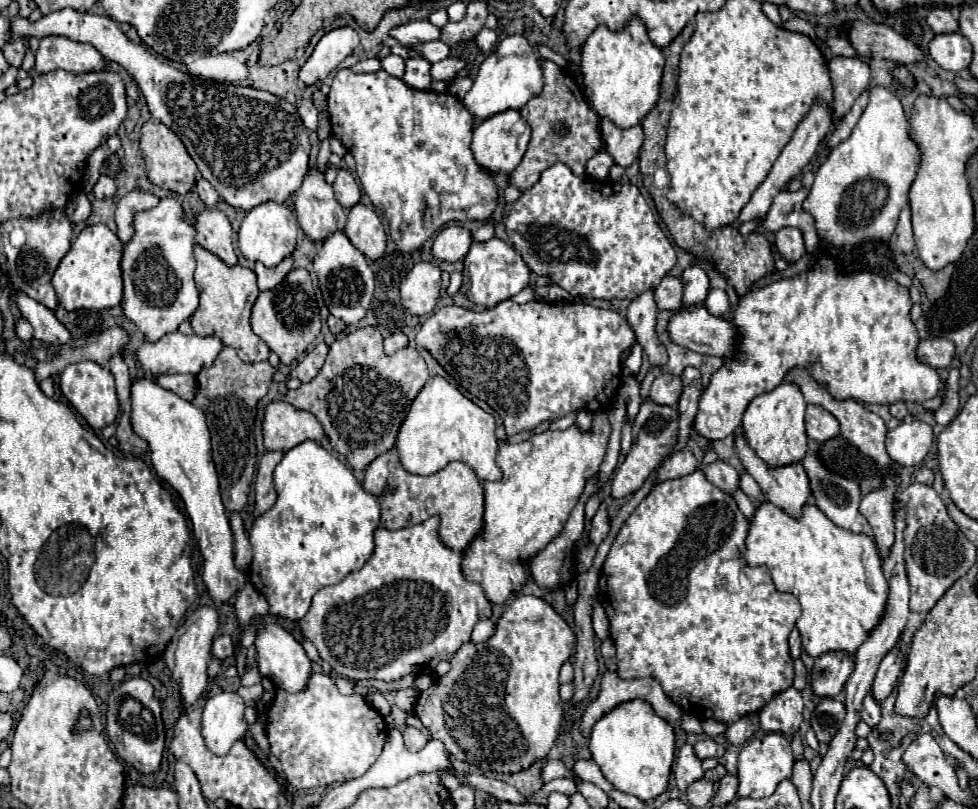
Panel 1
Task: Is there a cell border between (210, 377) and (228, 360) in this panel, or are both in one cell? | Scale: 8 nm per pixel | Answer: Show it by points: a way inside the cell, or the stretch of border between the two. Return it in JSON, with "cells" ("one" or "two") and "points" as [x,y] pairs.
{"cells":"one","points":[[225,375]]}

